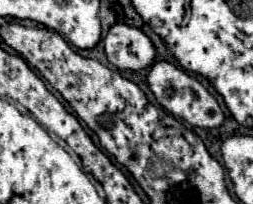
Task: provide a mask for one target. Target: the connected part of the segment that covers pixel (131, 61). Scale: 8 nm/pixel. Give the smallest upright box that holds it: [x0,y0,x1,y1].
[103,25,155,71]

